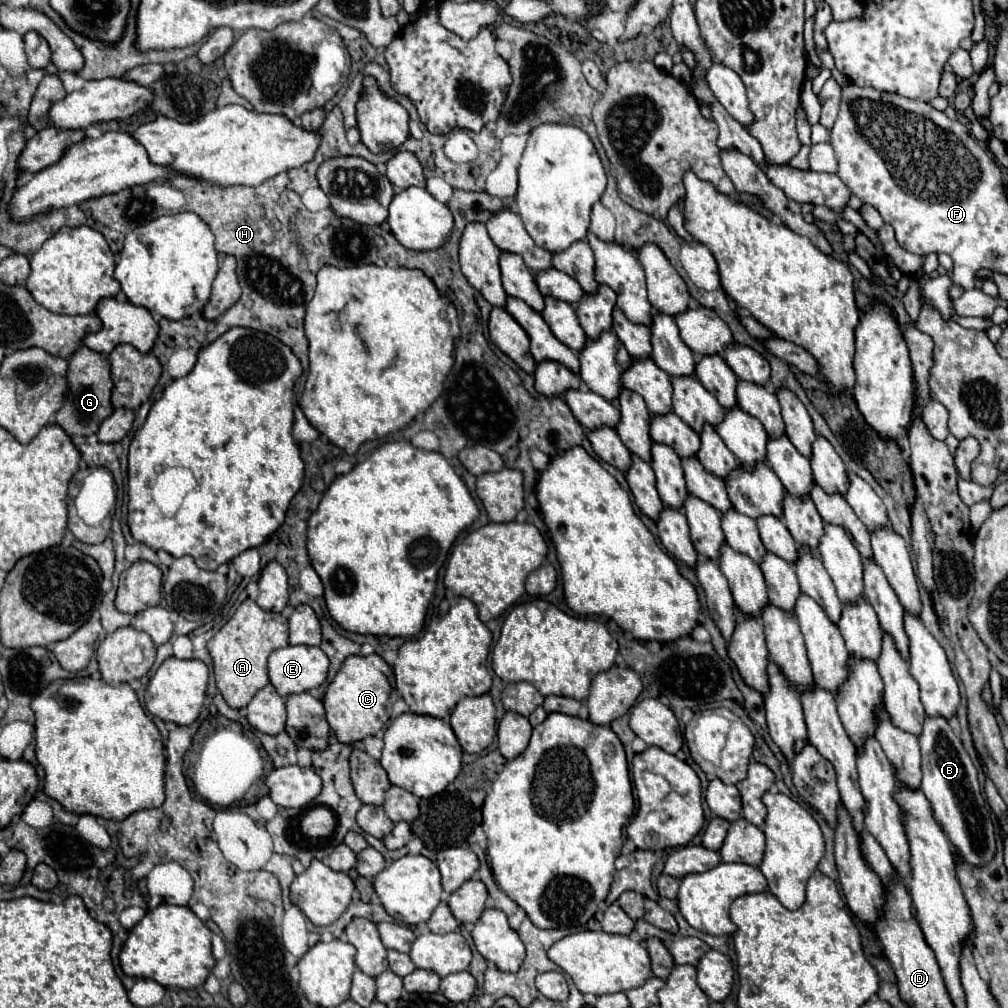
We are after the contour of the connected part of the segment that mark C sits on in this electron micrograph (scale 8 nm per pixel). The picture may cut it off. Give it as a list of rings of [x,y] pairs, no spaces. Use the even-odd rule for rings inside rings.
[[[376,653],[368,657],[350,655],[336,673],[334,681],[328,685],[328,691],[324,695],[326,719],[330,723],[330,729],[336,733],[338,741],[356,743],[362,741],[366,735],[376,735],[386,727],[392,685],[388,677],[382,673],[382,667],[388,665]]]

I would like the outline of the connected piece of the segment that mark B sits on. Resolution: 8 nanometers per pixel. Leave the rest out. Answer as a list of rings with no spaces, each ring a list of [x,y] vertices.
[[[926,715],[922,733],[918,737],[920,753],[922,753],[922,785],[920,789],[930,799],[934,817],[948,833],[950,843],[962,853],[964,861],[972,865],[986,865],[992,861],[996,853],[994,839],[994,821],[986,809],[986,803],[980,793],[980,785],[976,779],[976,767],[968,753],[964,751],[960,739],[948,725],[942,715],[930,717]]]

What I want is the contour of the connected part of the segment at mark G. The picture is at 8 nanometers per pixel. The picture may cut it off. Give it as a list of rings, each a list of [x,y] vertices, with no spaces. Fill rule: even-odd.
[[[80,347],[70,359],[70,369],[68,369],[68,393],[62,409],[56,413],[56,423],[70,435],[92,435],[98,431],[100,423],[112,415],[114,407],[110,403],[110,393],[112,393],[112,379],[110,379],[110,363],[108,359],[92,351],[88,347]]]

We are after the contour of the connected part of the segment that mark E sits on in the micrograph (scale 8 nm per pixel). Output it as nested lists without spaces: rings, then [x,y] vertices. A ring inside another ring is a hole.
[[[288,645],[276,649],[268,659],[270,683],[282,697],[304,693],[326,681],[328,665],[330,661],[320,647]]]

